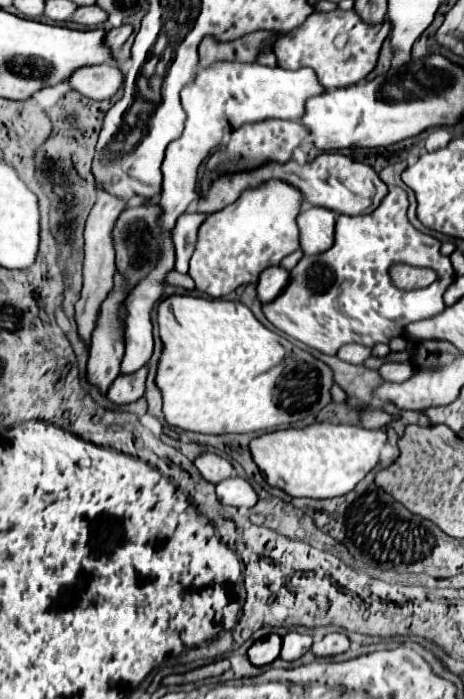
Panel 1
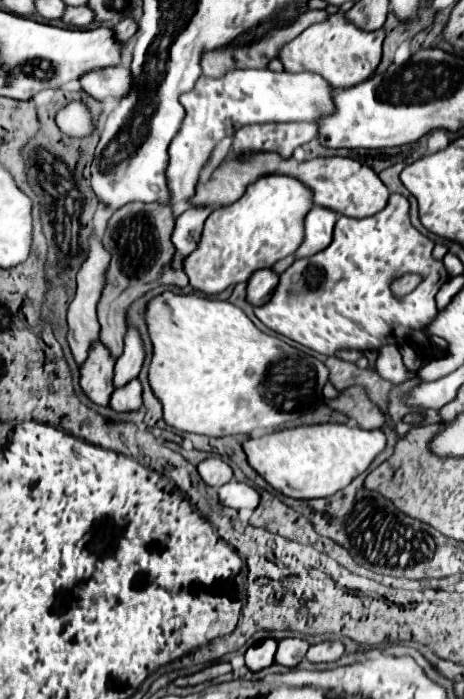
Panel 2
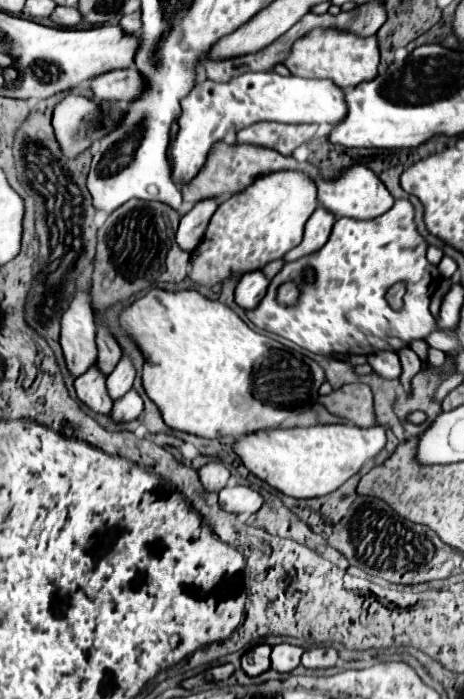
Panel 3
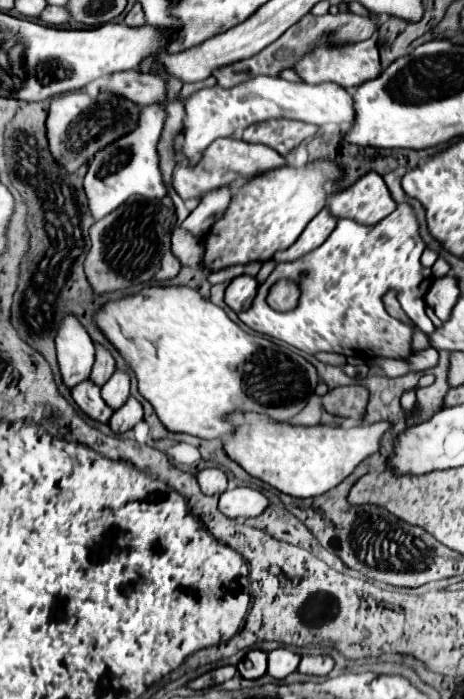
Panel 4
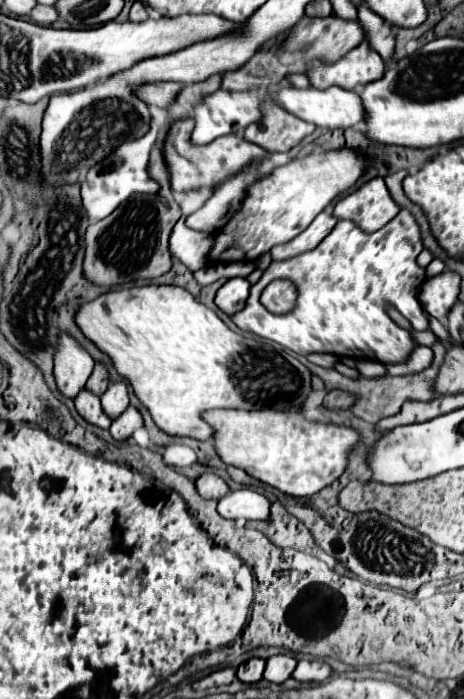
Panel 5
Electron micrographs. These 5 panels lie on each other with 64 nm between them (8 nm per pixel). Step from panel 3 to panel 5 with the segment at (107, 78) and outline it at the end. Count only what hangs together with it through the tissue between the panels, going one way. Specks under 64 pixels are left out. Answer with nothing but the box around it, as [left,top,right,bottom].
[136,82,182,108]

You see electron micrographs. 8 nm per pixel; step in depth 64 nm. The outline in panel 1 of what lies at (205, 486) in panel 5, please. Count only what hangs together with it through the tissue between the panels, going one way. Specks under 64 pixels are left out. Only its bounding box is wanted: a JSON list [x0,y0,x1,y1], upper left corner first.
[194,452,236,484]

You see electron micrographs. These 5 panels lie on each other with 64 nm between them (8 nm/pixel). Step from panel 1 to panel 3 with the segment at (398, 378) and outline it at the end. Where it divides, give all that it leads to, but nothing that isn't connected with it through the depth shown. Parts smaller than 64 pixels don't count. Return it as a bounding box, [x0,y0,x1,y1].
[368,352,402,378]

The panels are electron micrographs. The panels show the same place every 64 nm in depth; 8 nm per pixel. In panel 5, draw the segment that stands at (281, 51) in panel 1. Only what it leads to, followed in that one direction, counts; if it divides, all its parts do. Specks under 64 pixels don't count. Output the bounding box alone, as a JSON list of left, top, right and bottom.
[308,42,384,90]

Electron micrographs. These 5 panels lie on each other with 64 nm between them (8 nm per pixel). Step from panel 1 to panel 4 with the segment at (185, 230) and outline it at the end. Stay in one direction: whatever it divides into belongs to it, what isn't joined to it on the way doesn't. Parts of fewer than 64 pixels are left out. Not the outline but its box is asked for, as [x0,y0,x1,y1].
[182,188,230,236]

